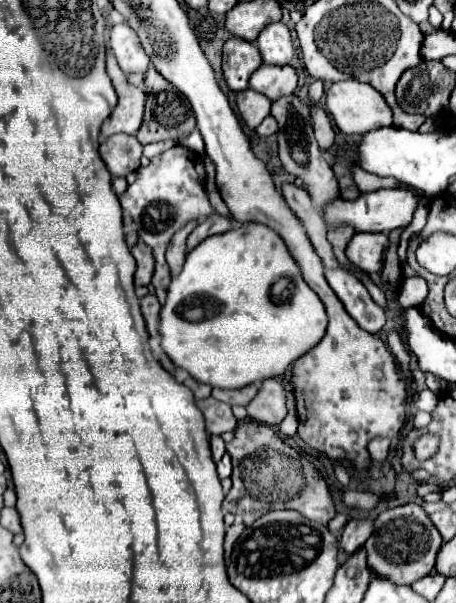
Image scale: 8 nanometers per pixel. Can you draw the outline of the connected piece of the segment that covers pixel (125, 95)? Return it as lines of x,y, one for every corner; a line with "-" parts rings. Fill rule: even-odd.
108,55
106,71
112,79
112,85
114,85
116,93
118,93
118,105
112,111
112,115
104,121
100,137
108,139
110,135
116,135
116,133
136,135
136,131
142,125
146,93
126,81
126,75
120,71
114,55

